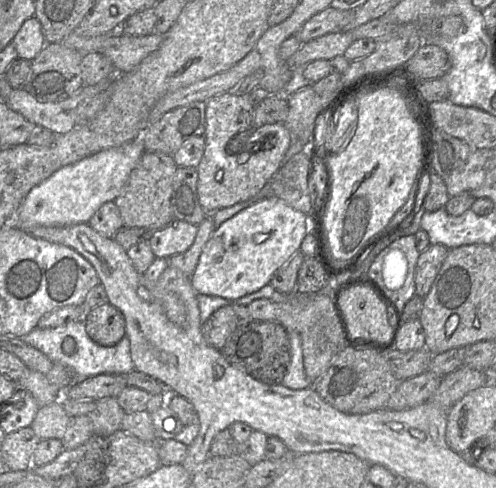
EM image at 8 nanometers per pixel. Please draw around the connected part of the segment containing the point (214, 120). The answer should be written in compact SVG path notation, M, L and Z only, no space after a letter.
M225 92L205 104L205 148L196 167L197 195L203 210L214 213L255 197L283 164L293 137L284 123L255 127L254 104L244 95Z

